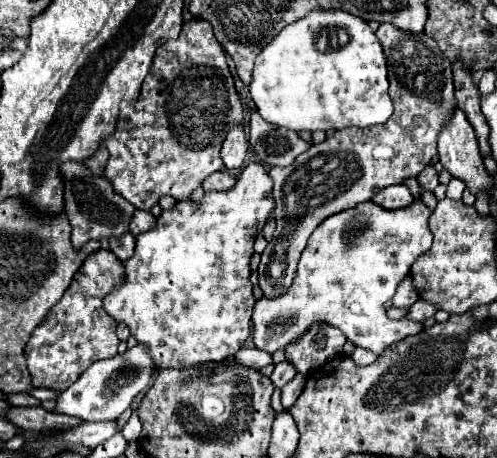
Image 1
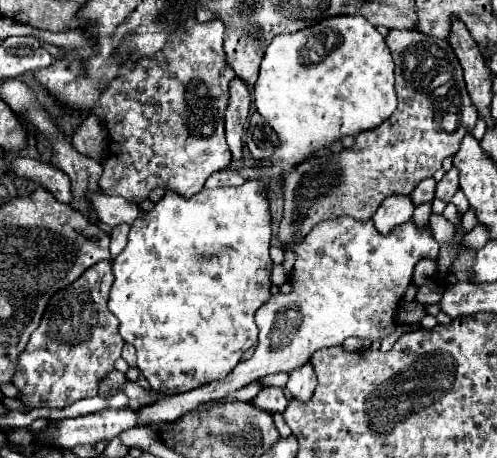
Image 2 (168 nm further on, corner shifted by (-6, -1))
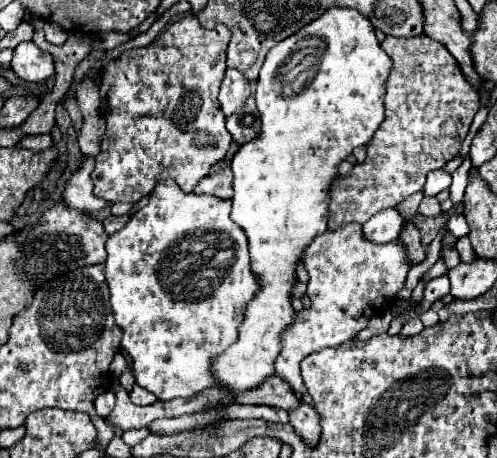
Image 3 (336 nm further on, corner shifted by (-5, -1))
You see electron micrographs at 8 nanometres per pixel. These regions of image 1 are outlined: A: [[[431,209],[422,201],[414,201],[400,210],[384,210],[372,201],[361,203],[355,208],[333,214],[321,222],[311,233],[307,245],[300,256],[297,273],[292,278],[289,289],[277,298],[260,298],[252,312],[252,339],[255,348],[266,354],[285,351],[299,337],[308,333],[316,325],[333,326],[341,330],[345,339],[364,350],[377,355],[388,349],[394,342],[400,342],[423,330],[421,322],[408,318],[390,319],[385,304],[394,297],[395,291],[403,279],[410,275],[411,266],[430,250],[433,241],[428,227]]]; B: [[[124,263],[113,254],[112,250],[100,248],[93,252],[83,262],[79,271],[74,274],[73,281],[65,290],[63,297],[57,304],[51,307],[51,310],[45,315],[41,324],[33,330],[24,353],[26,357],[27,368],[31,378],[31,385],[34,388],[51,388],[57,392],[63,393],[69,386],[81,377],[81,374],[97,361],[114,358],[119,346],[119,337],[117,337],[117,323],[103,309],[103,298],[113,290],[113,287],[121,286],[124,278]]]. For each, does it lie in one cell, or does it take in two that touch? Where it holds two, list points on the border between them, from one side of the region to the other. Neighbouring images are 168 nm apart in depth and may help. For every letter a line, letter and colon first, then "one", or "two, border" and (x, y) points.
A: one
B: one

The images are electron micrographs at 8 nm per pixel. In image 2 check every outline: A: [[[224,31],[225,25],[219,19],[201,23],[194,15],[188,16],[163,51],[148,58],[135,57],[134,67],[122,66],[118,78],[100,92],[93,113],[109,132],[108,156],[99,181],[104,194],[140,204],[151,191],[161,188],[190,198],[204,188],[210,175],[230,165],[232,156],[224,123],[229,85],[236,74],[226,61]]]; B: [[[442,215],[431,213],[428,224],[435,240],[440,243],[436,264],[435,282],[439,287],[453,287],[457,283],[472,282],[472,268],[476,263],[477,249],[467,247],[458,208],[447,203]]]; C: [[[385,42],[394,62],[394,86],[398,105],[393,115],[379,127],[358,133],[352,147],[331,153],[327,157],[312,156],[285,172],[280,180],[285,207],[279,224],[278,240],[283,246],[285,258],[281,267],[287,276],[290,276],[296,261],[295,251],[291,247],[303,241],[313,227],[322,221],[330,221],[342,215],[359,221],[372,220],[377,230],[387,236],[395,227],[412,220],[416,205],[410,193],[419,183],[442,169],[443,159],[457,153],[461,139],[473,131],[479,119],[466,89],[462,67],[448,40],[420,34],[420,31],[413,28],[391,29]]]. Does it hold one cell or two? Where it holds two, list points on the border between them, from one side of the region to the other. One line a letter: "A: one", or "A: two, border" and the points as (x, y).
A: one
B: two, border (442, 216), (452, 224), (454, 233), (449, 240), (440, 244)
C: two, border (409, 195), (396, 193), (386, 197), (372, 214), (371, 219)

